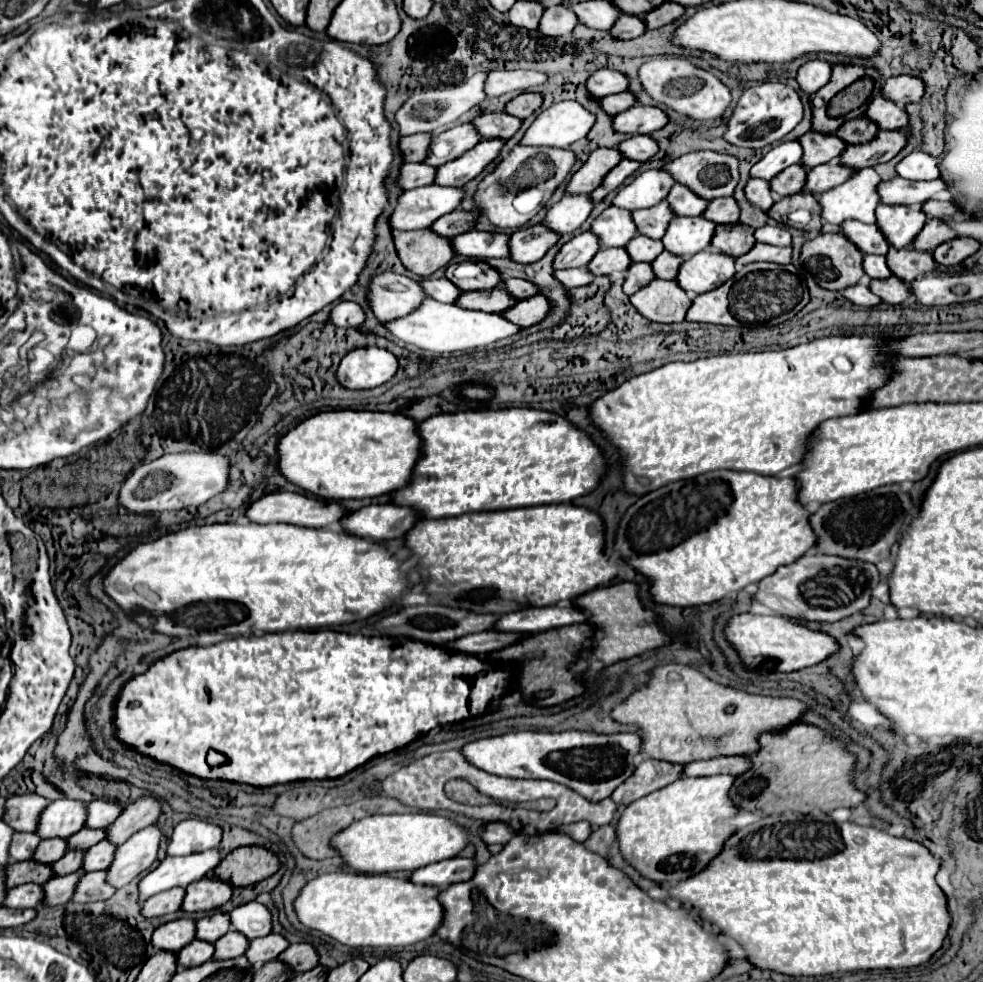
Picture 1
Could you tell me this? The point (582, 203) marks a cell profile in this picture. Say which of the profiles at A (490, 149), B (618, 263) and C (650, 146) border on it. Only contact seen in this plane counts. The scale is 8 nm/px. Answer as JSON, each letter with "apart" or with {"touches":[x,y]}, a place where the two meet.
{"A":"apart","B":"apart","C":"apart"}

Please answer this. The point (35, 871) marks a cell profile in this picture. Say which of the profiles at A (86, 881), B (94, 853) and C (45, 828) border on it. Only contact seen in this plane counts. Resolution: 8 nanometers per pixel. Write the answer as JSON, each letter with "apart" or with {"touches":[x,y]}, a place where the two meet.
{"A":"apart","B":"apart","C":"apart"}

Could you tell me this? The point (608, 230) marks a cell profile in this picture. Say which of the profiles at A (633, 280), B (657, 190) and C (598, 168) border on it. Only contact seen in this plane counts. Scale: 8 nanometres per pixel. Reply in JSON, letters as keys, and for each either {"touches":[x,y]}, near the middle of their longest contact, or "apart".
{"A":"apart","B":{"touches":[622,208]},"C":"apart"}

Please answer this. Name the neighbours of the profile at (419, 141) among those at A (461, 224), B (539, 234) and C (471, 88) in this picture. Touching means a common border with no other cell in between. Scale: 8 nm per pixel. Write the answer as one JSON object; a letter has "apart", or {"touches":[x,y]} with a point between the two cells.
{"A":"apart","B":"apart","C":{"touches":[410,135]}}

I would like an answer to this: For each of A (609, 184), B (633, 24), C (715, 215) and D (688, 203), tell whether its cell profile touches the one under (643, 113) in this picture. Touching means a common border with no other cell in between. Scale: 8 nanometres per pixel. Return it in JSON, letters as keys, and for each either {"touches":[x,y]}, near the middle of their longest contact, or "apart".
{"A":"apart","B":"apart","C":"apart","D":"apart"}

